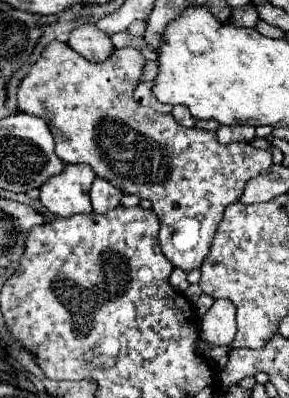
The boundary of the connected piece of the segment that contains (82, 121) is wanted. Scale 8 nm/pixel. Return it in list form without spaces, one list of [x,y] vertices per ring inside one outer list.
[[[53,40],[51,44],[47,44],[45,52],[41,54],[41,58],[29,68],[29,72],[25,74],[25,78],[21,80],[19,84],[19,90],[17,90],[17,108],[19,112],[27,112],[27,114],[35,114],[35,116],[41,116],[43,120],[47,120],[49,128],[51,128],[51,134],[55,138],[55,154],[65,162],[65,164],[89,164],[95,174],[107,182],[111,182],[115,188],[119,188],[123,194],[137,194],[139,198],[147,198],[153,202],[153,210],[157,212],[159,216],[159,222],[161,222],[161,230],[159,230],[159,244],[161,244],[161,250],[163,254],[167,256],[167,260],[175,266],[175,268],[181,268],[185,272],[193,270],[193,268],[199,268],[211,248],[211,242],[213,242],[213,236],[215,236],[215,230],[217,230],[217,224],[221,222],[223,218],[223,210],[227,204],[233,204],[239,200],[241,192],[243,192],[243,186],[249,178],[261,174],[261,172],[267,172],[269,166],[271,166],[271,152],[269,150],[257,150],[253,148],[251,144],[245,144],[245,142],[233,142],[231,146],[223,146],[217,138],[215,138],[215,132],[209,132],[209,130],[201,130],[201,128],[183,128],[181,126],[181,140],[179,140],[179,124],[175,122],[175,118],[167,116],[167,114],[159,114],[151,108],[143,108],[141,104],[137,104],[133,100],[133,90],[135,86],[139,84],[139,76],[143,72],[143,66],[145,66],[145,58],[141,56],[139,50],[135,48],[121,48],[121,50],[113,50],[111,58],[103,60],[103,62],[91,62],[87,58],[83,58],[79,52],[75,52],[69,44],[65,42],[57,42]]]

